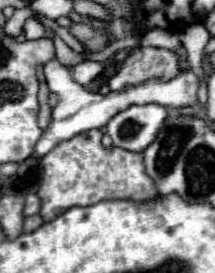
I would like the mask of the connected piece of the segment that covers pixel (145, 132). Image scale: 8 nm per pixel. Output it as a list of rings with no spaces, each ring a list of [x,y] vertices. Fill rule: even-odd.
[[[159,104],[129,106],[109,120],[107,134],[111,136],[113,146],[143,152],[155,140],[165,116],[167,108],[161,108]]]

